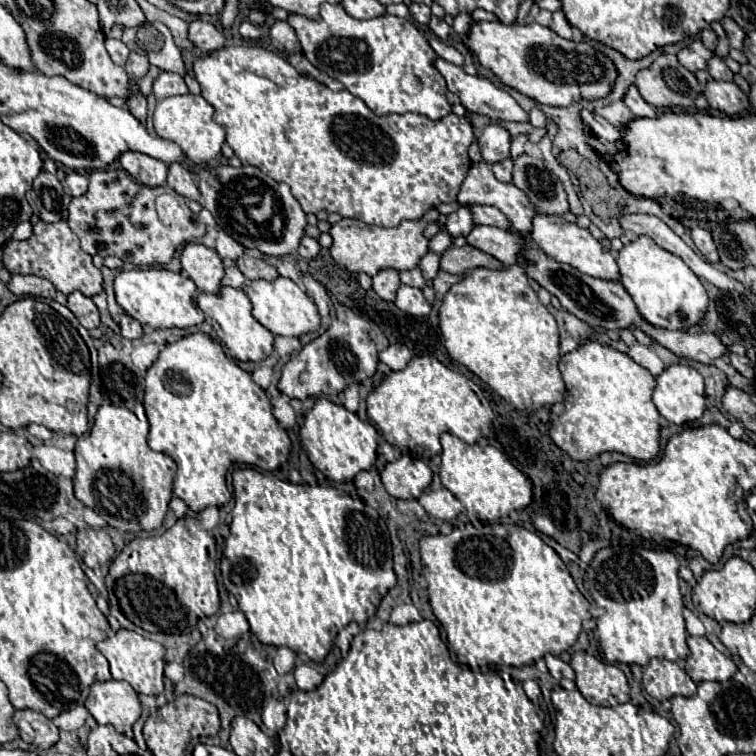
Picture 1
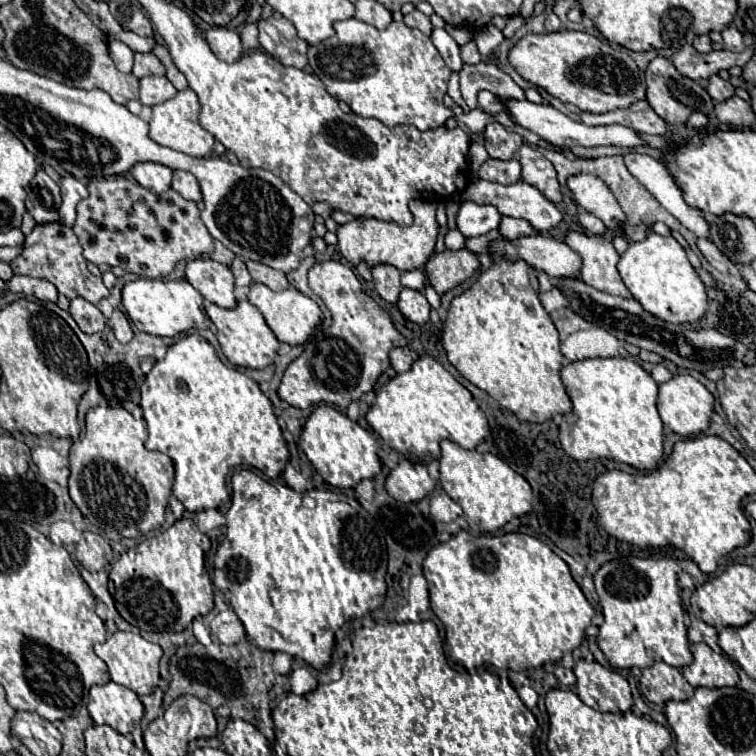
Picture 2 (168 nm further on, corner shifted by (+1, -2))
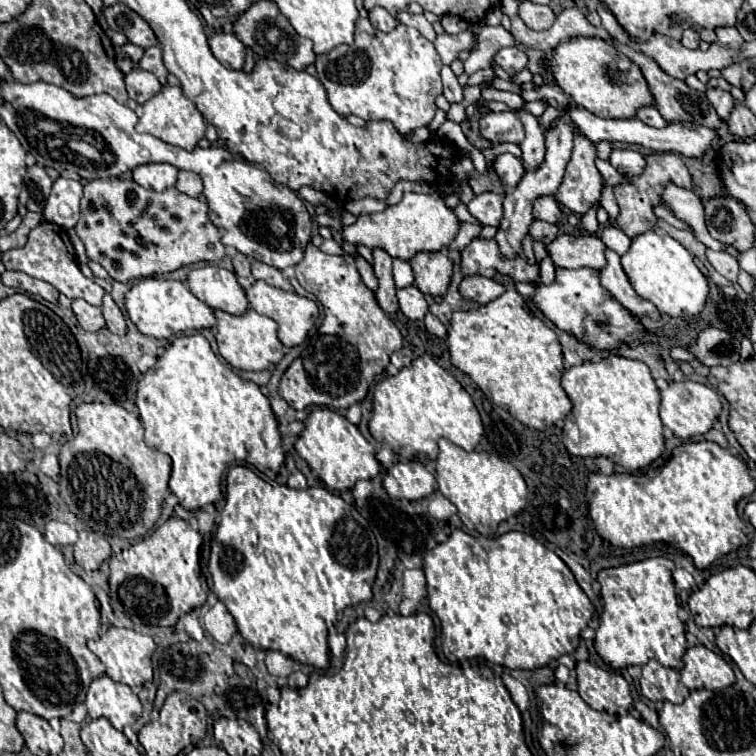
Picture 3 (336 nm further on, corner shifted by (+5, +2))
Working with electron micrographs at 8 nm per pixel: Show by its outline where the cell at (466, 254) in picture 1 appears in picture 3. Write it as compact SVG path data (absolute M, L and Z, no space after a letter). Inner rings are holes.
M443 251L417 253L409 263L415 273L415 285L423 293L429 293L433 297L447 293L453 275L453 261L443 255Z

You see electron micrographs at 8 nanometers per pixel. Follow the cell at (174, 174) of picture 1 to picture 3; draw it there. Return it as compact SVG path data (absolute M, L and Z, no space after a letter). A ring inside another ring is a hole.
M179 171L175 187L177 187L181 193L189 195L189 197L199 197L199 195L203 193L201 177L199 177L197 173L193 173L193 171Z

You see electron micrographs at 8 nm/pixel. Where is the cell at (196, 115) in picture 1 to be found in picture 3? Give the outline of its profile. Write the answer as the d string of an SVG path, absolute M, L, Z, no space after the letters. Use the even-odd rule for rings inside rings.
M165 85L161 93L157 93L155 97L151 97L149 101L143 103L143 115L139 117L137 131L151 133L151 135L155 135L157 139L161 139L165 143L177 145L177 147L181 147L185 151L193 151L197 147L199 139L205 137L205 121L203 121L201 113L197 111L195 103L189 101L183 95L181 87Z

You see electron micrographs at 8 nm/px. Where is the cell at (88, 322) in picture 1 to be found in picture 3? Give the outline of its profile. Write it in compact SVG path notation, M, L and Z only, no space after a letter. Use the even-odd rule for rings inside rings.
M73 299L71 309L73 309L79 325L85 331L99 331L105 325L105 319L101 315L101 309L95 307L95 305L89 305L85 299Z

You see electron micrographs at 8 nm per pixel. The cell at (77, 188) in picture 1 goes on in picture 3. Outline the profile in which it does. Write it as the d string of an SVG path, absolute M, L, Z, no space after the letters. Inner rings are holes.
M59 177L53 183L53 191L49 195L49 201L45 205L45 219L51 223L57 223L59 227L75 227L79 221L79 201L81 201L83 185L81 181Z

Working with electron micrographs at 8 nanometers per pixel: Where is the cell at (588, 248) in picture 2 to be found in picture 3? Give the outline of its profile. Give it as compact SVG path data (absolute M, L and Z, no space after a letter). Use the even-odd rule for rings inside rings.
M605 249L605 259L607 259L607 265L599 271L601 285L631 313L641 315L641 311L649 311L649 315L657 315L657 321L659 321L661 315L657 311L657 307L653 307L653 303L641 299L633 291L627 275L625 275L621 263L619 263L619 255L615 251L611 251L611 249Z

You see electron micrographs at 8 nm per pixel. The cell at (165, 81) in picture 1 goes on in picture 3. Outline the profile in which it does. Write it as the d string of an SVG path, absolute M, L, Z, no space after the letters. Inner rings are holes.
M135 67L129 75L125 75L125 85L127 85L129 97L135 99L137 103L149 101L153 95L157 95L163 89L163 85L153 73L141 71L139 67Z

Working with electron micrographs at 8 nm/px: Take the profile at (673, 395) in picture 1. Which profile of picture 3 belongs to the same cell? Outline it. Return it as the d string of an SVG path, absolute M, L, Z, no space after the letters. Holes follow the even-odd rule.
M689 379L671 381L669 387L665 391L661 391L661 409L659 411L661 411L663 425L669 427L675 437L689 439L695 435L705 435L713 427L713 421L721 413L721 401L717 397L717 393L707 385L701 385L701 383L689 381Z

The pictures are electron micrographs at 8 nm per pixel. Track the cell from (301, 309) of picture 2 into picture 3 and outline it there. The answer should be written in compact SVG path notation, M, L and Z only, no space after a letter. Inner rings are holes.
M255 281L253 287L247 289L247 301L257 313L271 317L279 325L279 339L285 347L301 345L305 341L309 329L313 327L315 317L319 315L317 303L313 299L301 297L297 293L289 293L289 291L283 291L283 289L277 289L273 285L267 285L265 281Z

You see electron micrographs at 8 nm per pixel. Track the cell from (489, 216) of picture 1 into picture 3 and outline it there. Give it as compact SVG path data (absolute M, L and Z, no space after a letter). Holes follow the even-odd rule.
M533 221L529 225L529 235L533 237L533 241L541 241L541 243L549 243L557 237L557 225L551 225L551 223L545 223L545 221Z

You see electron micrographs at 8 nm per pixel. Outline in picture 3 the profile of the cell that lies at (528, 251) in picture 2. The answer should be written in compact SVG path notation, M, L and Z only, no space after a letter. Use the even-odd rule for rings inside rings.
M561 233L557 239L545 245L551 261L555 267L561 269L579 269L591 267L601 269L605 267L605 245L595 235L567 235Z

